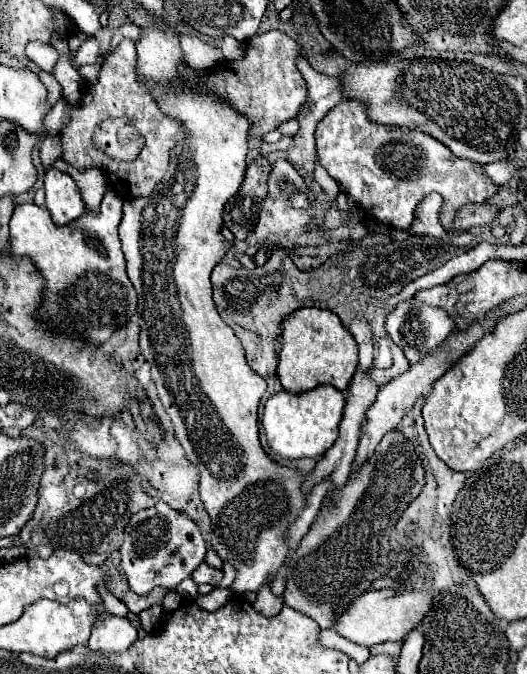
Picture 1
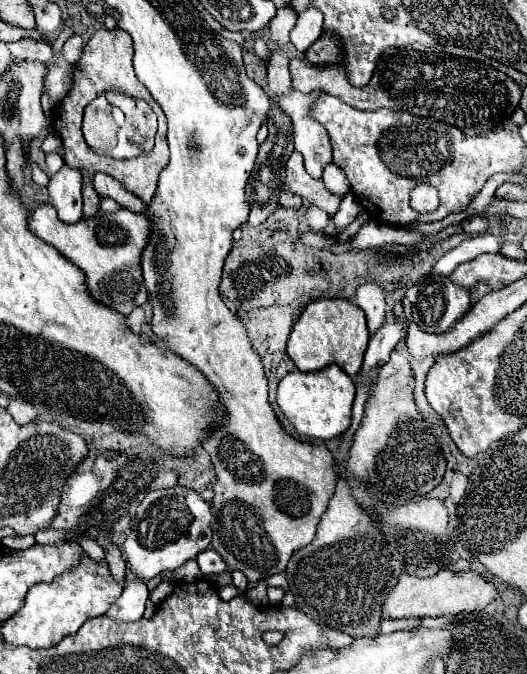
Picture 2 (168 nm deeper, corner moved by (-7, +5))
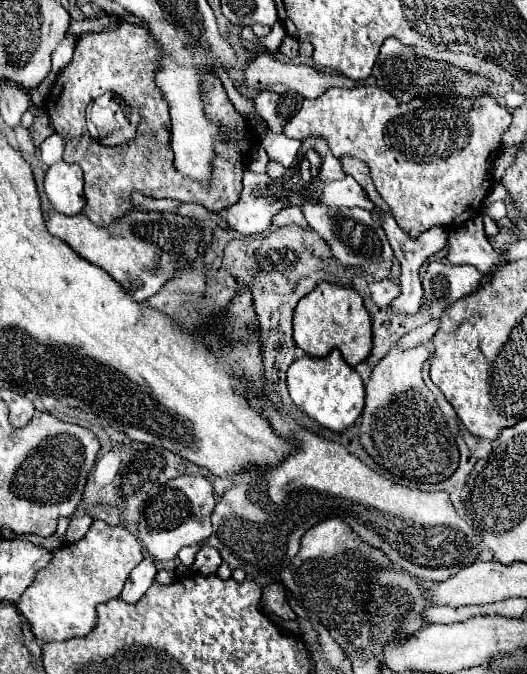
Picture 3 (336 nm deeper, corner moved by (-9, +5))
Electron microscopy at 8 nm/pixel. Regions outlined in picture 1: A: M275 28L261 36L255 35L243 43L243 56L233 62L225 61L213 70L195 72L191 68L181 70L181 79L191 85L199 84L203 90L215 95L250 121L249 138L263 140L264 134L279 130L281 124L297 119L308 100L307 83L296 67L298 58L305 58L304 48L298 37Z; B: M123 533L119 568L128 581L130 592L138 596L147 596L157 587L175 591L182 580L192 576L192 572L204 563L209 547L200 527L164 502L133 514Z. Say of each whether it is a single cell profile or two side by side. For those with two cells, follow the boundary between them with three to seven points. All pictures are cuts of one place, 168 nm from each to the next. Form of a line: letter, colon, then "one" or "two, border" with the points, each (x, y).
A: one
B: one

